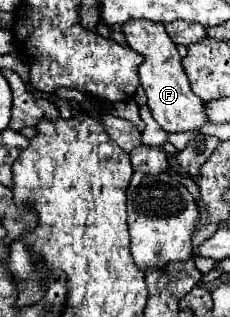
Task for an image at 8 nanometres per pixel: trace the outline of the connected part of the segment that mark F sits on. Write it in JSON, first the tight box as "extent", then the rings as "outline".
{"extent":[123,20,207,132],"outline":[[[129,20],[123,24],[123,36],[135,52],[139,52],[145,62],[139,66],[141,86],[147,94],[147,106],[153,118],[165,132],[199,132],[201,126],[207,124],[207,114],[203,110],[203,100],[193,94],[189,86],[189,78],[183,72],[181,56],[177,46],[169,40],[165,26],[149,20]]]}

